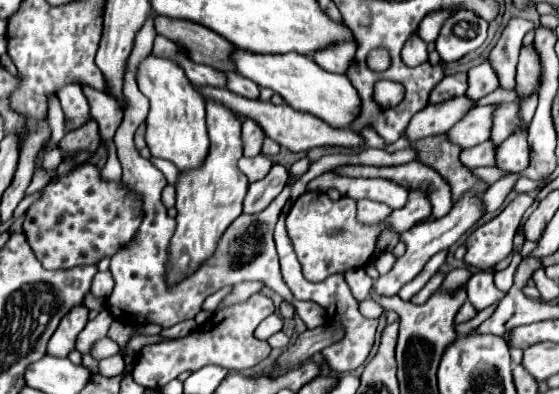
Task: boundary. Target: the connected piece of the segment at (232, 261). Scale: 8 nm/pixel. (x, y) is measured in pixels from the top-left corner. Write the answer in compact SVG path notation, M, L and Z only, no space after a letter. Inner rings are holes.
M145 20L145 24L141 26L141 30L135 36L135 46L133 52L129 54L129 64L125 64L125 80L123 80L123 122L115 132L115 146L117 146L117 156L119 162L123 166L123 180L125 184L141 194L143 198L143 210L145 210L145 218L141 222L141 228L135 236L133 242L129 242L127 248L123 248L121 252L117 252L111 258L109 270L115 278L115 288L113 294L107 300L107 310L111 312L111 316L115 320L121 320L125 324L159 324L163 328L171 328L177 322L195 318L195 314L201 310L203 300L217 292L223 286L235 286L239 282L249 282L249 280L259 280L263 282L267 288L279 292L279 296L289 302L291 306L295 306L295 312L299 314L299 318L307 324L307 328L317 328L321 324L325 324L325 310L319 304L313 302L301 302L297 300L287 284L281 280L281 272L279 272L279 258L277 258L277 250L275 250L275 242L273 242L273 228L277 224L277 218L281 214L281 208L285 206L285 202L292 196L300 196L306 192L307 184L317 176L324 172L335 170L339 166L347 164L362 164L372 166L391 166L391 164L403 164L403 162L411 162L411 160L419 160L417 150L413 148L405 148L405 150L397 150L397 152L387 152L387 150L377 150L377 148L363 148L359 154L336 154L326 155L316 162L312 162L308 171L303 174L291 186L285 185L281 196L277 196L277 200L273 200L263 212L259 214L241 214L223 234L223 238L219 240L217 252L213 258L209 258L193 276L189 276L187 280L179 282L175 288L167 288L165 286L165 262L167 262L167 246L169 246L169 238L173 236L173 228L175 228L175 220L167 216L167 208L161 202L161 192L165 188L165 176L145 158L139 156L135 144L133 144L133 134L139 128L141 122L145 122L147 112L149 112L149 102L147 98L141 94L139 86L137 86L137 66L141 64L141 60L145 60L151 52L155 40L155 28L153 28L153 20Z

